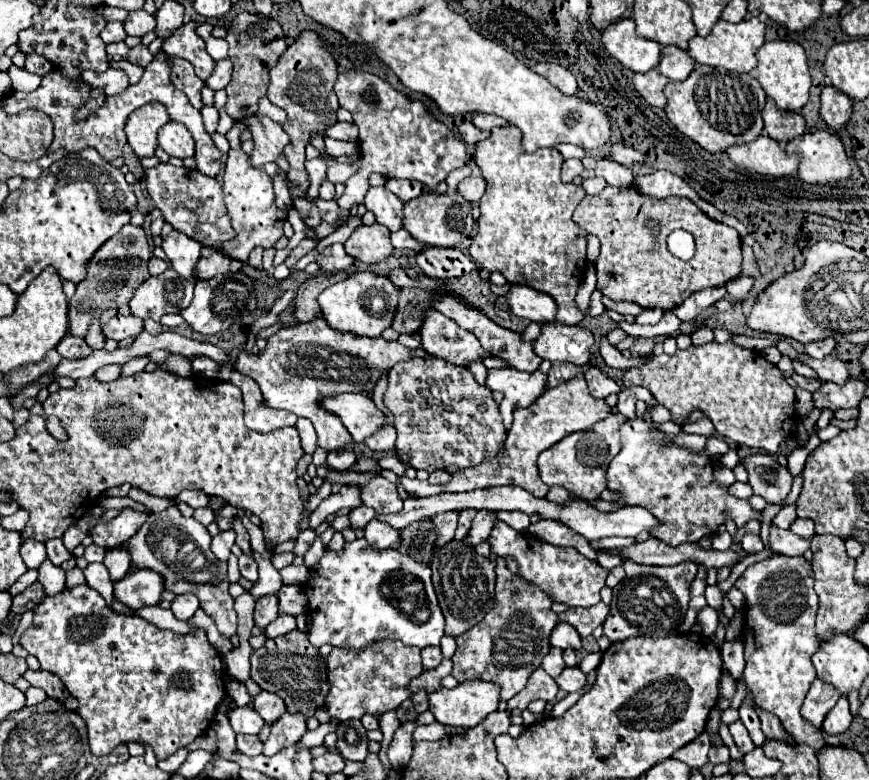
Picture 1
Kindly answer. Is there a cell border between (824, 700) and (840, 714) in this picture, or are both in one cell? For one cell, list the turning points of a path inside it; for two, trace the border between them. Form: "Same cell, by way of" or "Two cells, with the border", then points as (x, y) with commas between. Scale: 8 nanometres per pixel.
Two cells, with the border (821, 727), (824, 718), (838, 703), (841, 695)

